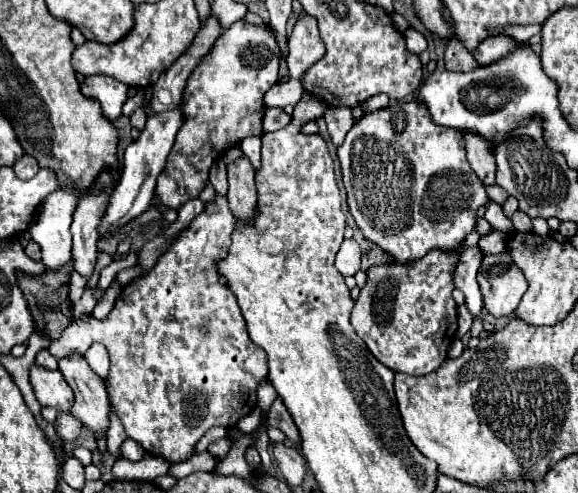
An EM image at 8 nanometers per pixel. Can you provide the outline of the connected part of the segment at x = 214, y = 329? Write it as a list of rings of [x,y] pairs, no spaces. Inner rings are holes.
[[[217,193],[213,201],[207,201],[207,203],[205,203],[203,213],[199,213],[199,215],[189,223],[189,227],[187,227],[185,231],[179,233],[179,237],[173,241],[173,245],[167,249],[167,253],[163,253],[163,255],[157,259],[155,267],[153,267],[147,275],[143,275],[143,277],[139,277],[139,279],[133,279],[131,283],[127,283],[127,285],[123,287],[121,295],[119,295],[117,301],[115,301],[113,311],[107,315],[107,319],[103,319],[103,321],[97,321],[95,317],[89,317],[87,321],[77,319],[77,321],[73,321],[73,325],[63,333],[63,339],[53,341],[53,343],[49,345],[49,353],[59,361],[59,359],[71,355],[72,352],[84,355],[93,342],[103,343],[103,345],[107,347],[109,359],[111,359],[111,369],[109,369],[109,375],[107,375],[107,379],[105,379],[105,387],[107,387],[107,393],[109,393],[109,399],[111,399],[111,407],[113,407],[115,415],[119,417],[119,421],[123,423],[127,437],[139,441],[141,447],[143,447],[147,453],[165,457],[165,459],[171,461],[171,463],[179,463],[179,461],[189,459],[191,453],[193,453],[195,443],[197,443],[211,427],[221,427],[221,425],[225,427],[225,425],[231,425],[231,423],[235,421],[233,413],[245,413],[245,415],[247,415],[249,411],[253,411],[253,409],[257,407],[257,401],[255,401],[255,399],[257,399],[257,397],[255,397],[257,385],[261,383],[261,379],[267,377],[265,353],[263,353],[261,347],[257,347],[257,345],[249,339],[247,329],[245,329],[245,319],[243,319],[241,309],[239,309],[239,305],[237,305],[237,301],[235,301],[235,295],[227,289],[227,285],[223,285],[223,283],[219,281],[219,273],[217,273],[217,269],[215,269],[215,265],[213,265],[217,259],[223,259],[223,257],[227,255],[229,245],[231,245],[231,231],[233,231],[233,227],[235,227],[235,215],[231,215],[231,209],[229,209],[229,205],[227,205],[227,197],[223,197],[223,195]]]

